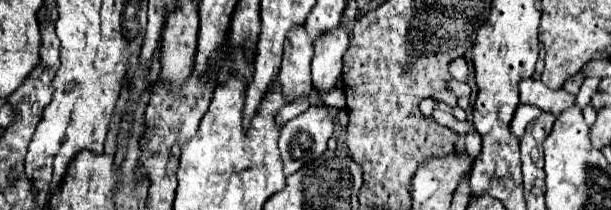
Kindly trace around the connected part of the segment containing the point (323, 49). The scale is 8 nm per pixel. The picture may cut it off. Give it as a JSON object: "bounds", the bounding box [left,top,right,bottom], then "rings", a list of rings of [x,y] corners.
{"bounds":[311,25,349,93],"rings":[[[343,25],[315,41],[311,73],[313,73],[313,85],[319,93],[335,89],[335,81],[341,75],[343,55],[347,47],[349,47],[349,35]]]}

